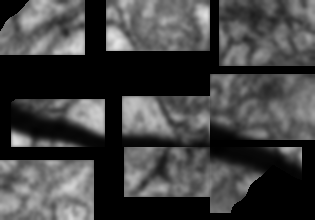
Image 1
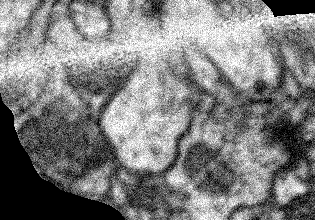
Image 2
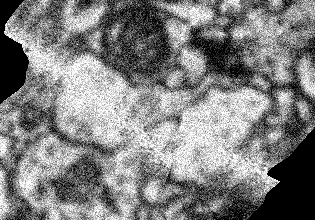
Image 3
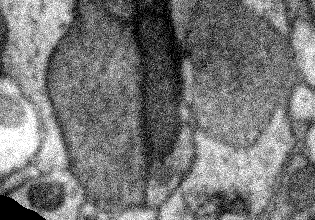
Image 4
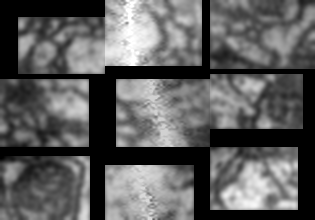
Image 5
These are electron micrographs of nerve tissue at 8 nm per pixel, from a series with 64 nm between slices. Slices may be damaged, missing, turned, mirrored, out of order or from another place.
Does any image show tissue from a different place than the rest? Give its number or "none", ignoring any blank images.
4

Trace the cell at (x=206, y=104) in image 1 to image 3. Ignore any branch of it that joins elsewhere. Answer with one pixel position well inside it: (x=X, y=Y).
(x=135, y=40)

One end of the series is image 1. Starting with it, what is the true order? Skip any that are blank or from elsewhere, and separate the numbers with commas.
1, 5, 3, 2

